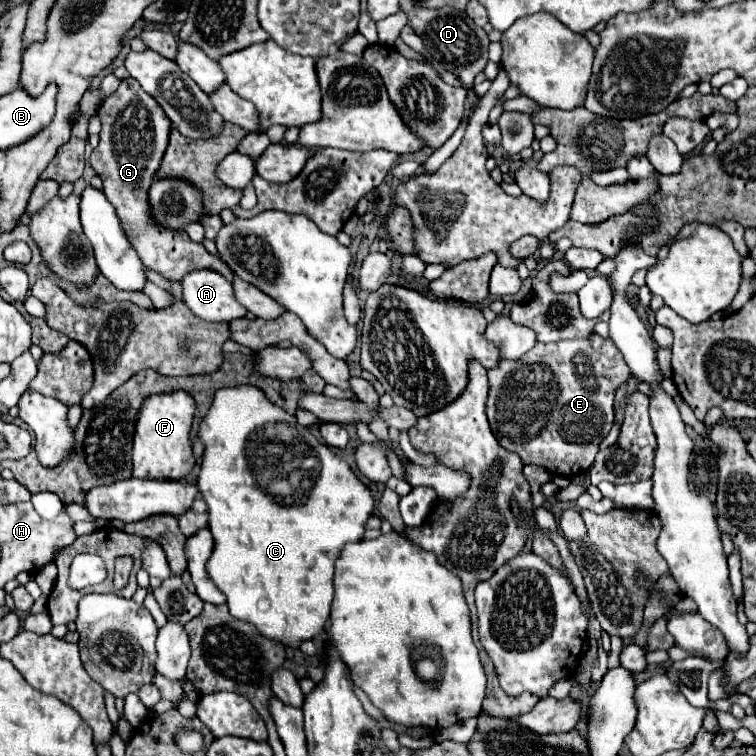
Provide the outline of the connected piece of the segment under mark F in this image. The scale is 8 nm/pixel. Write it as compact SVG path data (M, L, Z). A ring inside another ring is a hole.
M184 390L164 392L148 396L138 410L138 420L134 426L134 442L132 442L132 474L138 478L156 478L156 480L180 480L184 478L192 466L192 444L190 444L190 428L194 418L194 400Z

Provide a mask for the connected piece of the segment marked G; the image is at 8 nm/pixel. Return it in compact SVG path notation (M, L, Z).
M126 78L120 82L118 90L102 104L100 120L100 144L90 156L90 166L102 178L104 194L114 204L122 228L130 228L130 242L140 260L168 280L182 280L196 268L212 268L232 280L234 274L230 268L226 268L226 262L208 254L208 250L202 244L192 242L186 232L158 228L150 220L148 188L160 166L170 134L170 120L166 120L166 114L162 108L158 108L158 102L150 94L142 92L142 86L134 78Z

